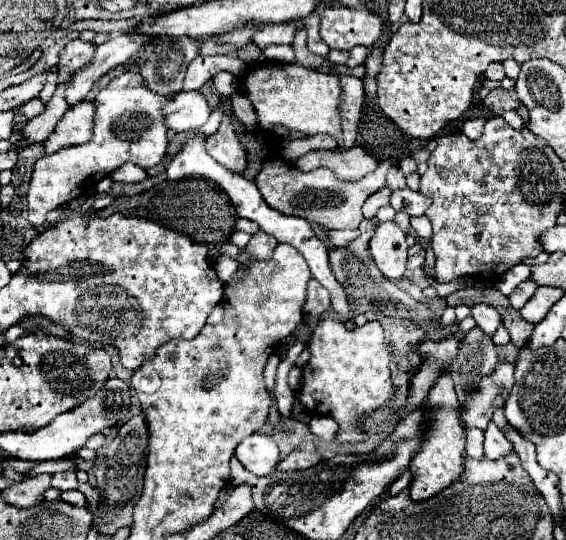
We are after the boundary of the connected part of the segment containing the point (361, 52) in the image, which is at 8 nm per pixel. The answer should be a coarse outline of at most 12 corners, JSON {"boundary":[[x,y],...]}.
{"boundary":[[366,46],[350,50],[346,66],[354,68],[364,64],[368,56]]}

